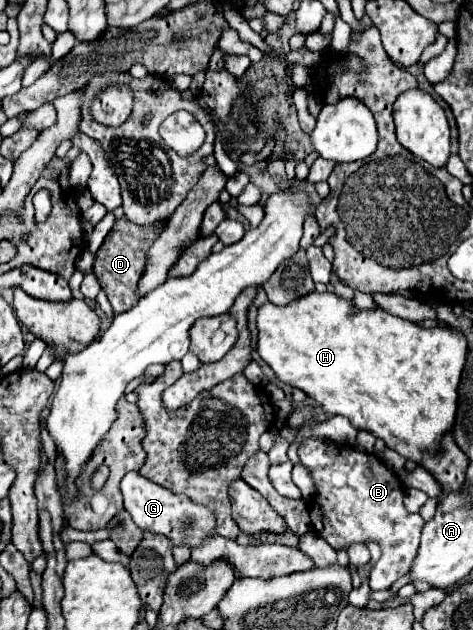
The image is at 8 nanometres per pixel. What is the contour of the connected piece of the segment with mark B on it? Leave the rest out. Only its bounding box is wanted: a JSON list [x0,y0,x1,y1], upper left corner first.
[299,436,425,590]

